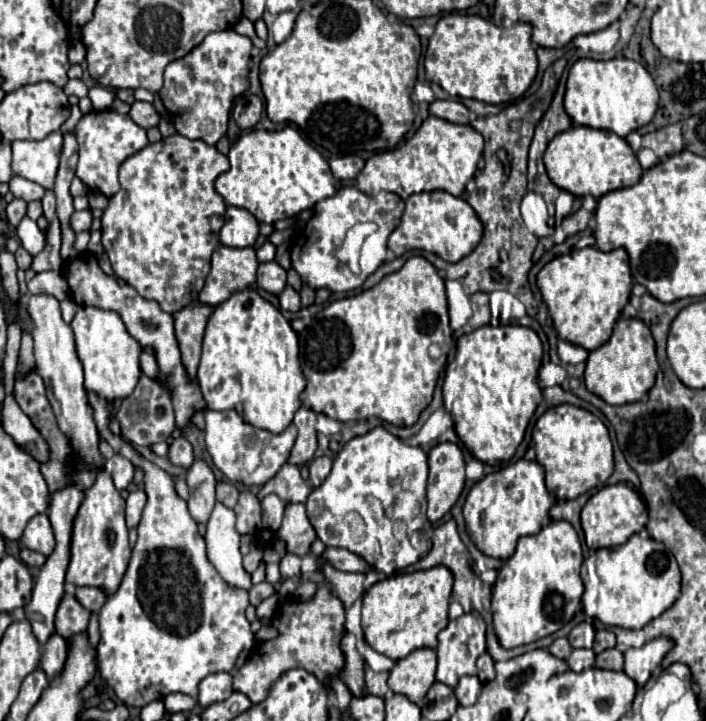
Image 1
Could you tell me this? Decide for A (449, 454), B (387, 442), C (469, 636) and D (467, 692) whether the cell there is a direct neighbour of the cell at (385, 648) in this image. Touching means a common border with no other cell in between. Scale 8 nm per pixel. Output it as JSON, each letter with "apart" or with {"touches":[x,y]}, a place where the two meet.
{"A":"apart","B":{"touches":[393,573]},"C":{"touches":[438,634]},"D":"apart"}

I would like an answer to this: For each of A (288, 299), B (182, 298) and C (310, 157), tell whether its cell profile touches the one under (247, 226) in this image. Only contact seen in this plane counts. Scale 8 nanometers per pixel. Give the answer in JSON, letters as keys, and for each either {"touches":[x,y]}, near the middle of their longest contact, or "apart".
{"A":"apart","B":{"touches":[222,226]},"C":{"touches":[247,211]}}

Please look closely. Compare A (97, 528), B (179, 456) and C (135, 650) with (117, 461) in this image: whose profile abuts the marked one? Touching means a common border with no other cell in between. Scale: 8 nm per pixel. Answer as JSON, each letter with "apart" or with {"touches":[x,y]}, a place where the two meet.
{"A":{"touches":[111,478]},"B":"apart","C":{"touches":[127,459]}}

